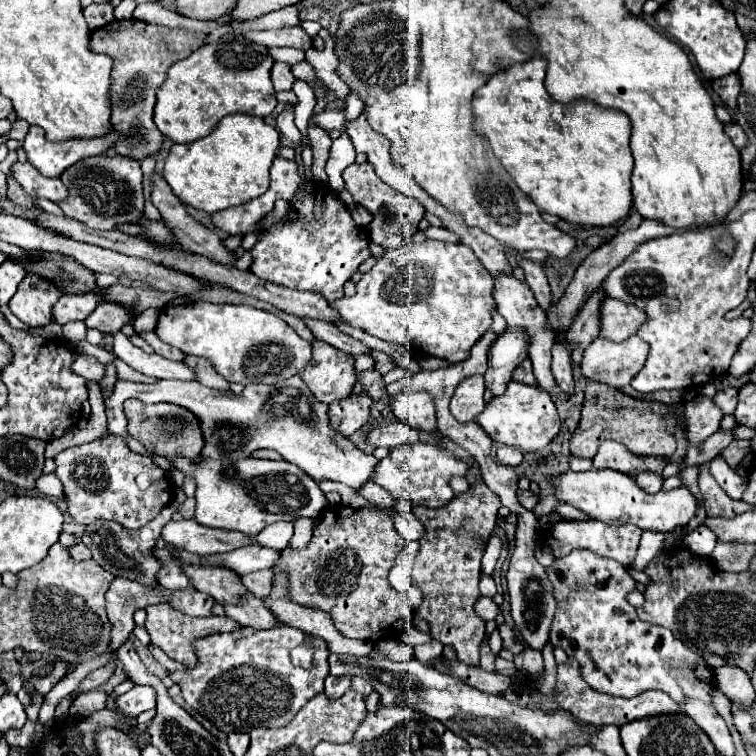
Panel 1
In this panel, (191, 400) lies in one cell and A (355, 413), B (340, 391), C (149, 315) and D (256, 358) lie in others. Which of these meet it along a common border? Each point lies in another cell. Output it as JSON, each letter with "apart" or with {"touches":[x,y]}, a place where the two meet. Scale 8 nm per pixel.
{"A":{"touches":[333,426]},"B":{"touches":[311,391]},"C":"apart","D":{"touches":[271,384]}}

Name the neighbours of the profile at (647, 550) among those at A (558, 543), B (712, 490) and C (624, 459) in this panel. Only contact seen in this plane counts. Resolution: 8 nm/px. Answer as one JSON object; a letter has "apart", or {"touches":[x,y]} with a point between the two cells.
{"A":{"touches":[637,549]},"B":"apart","C":"apart"}

